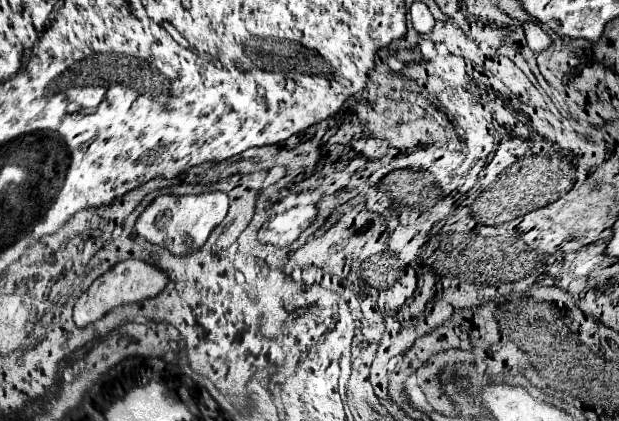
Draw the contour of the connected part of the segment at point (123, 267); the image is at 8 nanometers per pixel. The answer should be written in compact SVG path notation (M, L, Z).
M140 259L116 263L110 271L106 271L106 275L98 277L90 285L90 289L76 301L74 321L78 327L86 327L122 303L136 303L136 301L144 301L146 297L156 297L166 287L166 281L170 281L166 279L166 271L154 267L154 263L142 263Z

